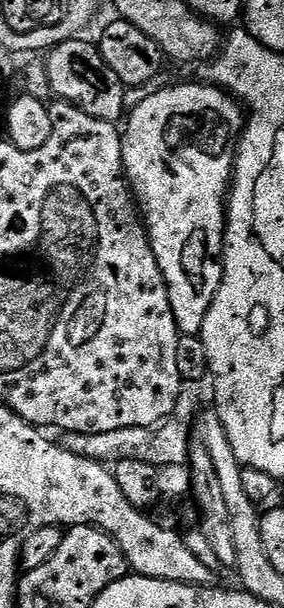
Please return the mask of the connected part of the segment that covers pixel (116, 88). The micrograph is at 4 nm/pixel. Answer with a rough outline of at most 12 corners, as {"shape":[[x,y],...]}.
{"shape":[[60,42],[44,65],[55,99],[118,124],[127,87],[101,49]]}

